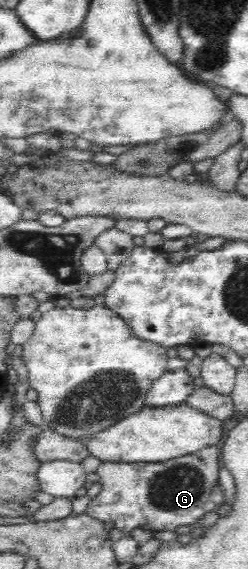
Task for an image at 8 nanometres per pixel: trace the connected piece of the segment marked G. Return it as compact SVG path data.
M217 446L202 448L187 456L157 463L101 463L96 473L100 478L101 489L98 495L90 500L86 513L93 519L113 522L113 528L120 530L124 536L133 528L144 528L154 532L174 531L177 526L189 526L198 522L207 512L213 512L223 504L223 492L219 488L220 451Z

